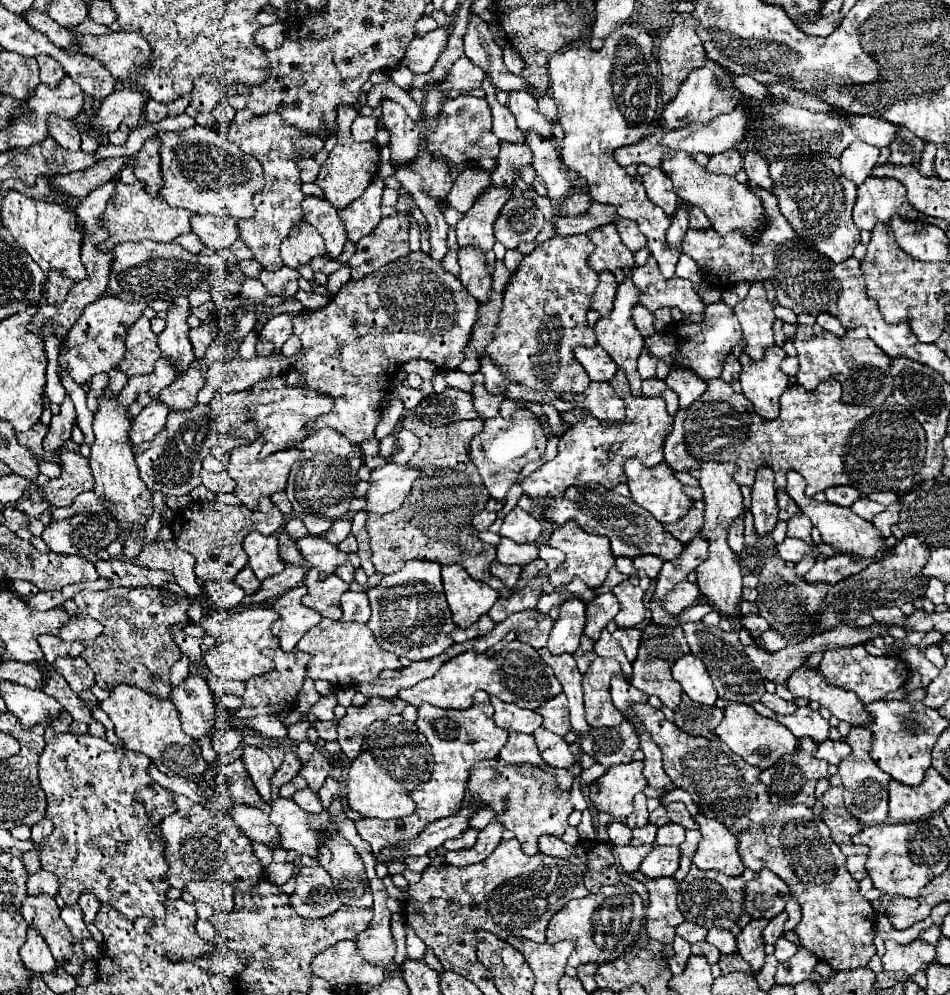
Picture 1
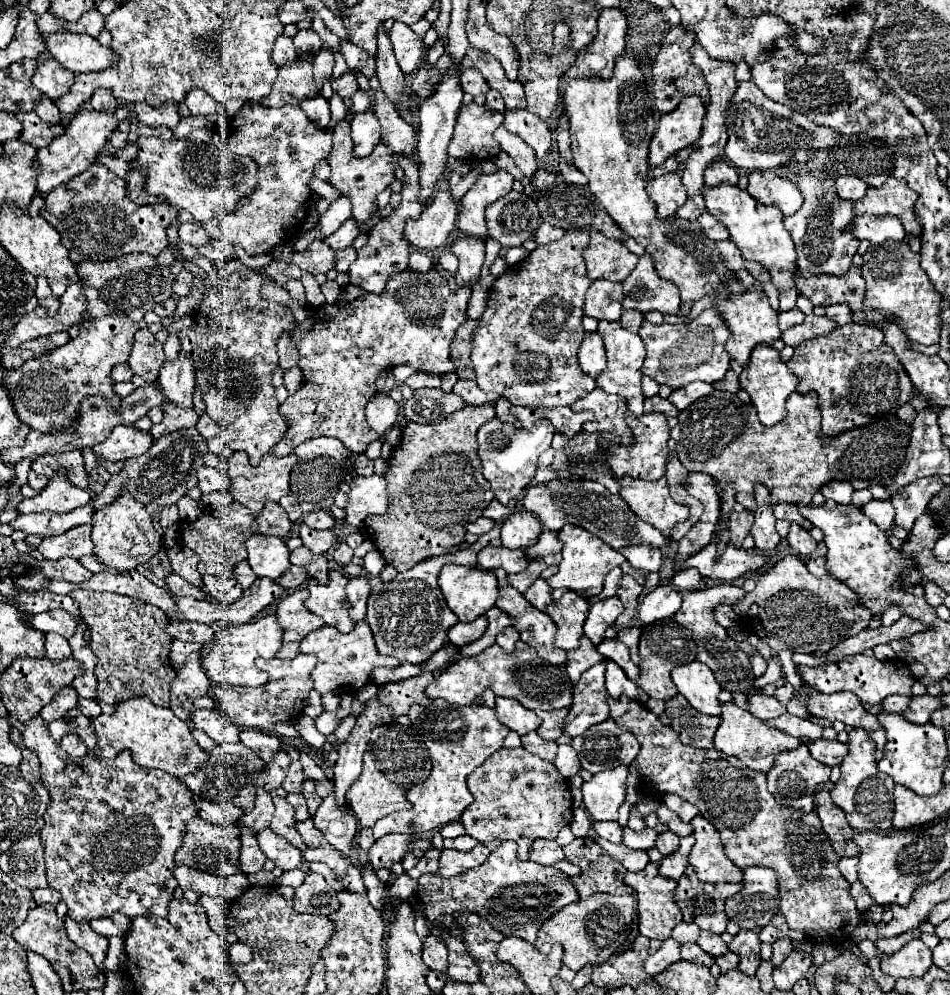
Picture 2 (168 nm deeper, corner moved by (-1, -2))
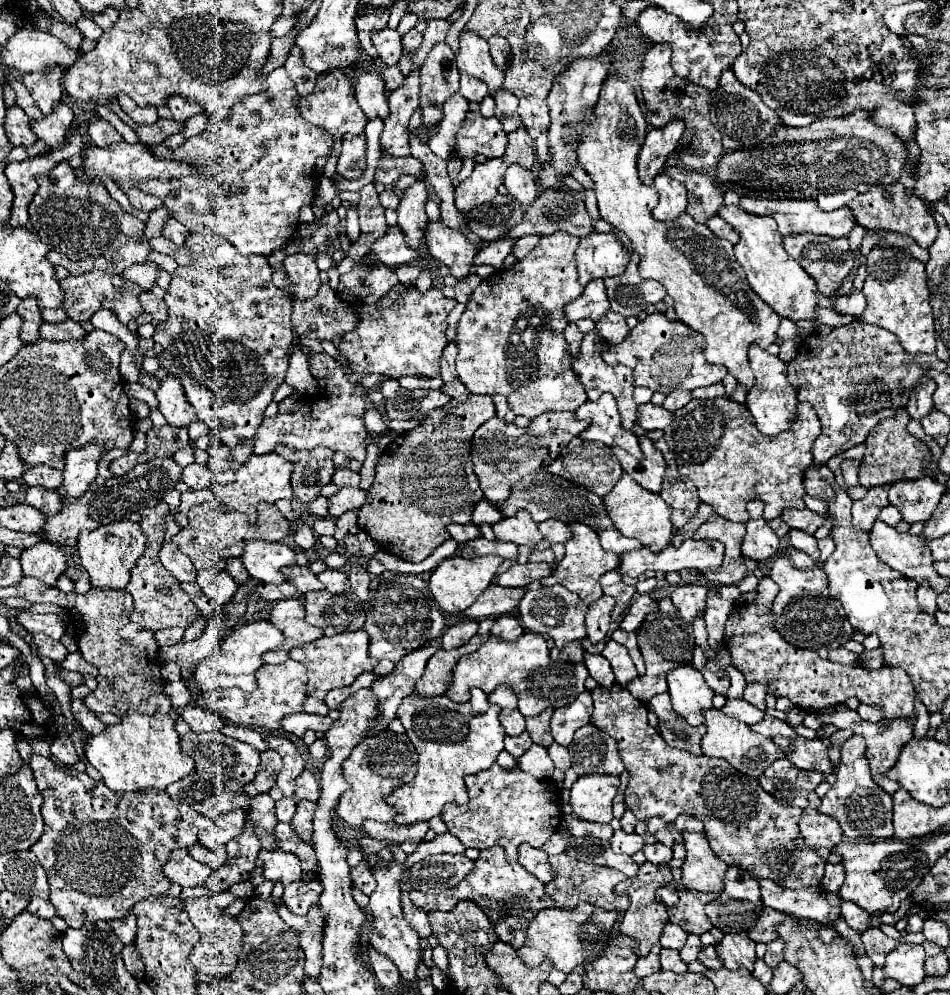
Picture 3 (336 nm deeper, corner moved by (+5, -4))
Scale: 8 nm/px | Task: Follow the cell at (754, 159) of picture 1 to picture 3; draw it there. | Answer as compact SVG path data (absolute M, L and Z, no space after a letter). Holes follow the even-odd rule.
M742 196L740 198L740 208L746 212L754 214L770 214L778 222L778 230L782 236L788 234L800 234L800 232L812 232L812 234L824 234L832 238L848 238L852 228L858 224L854 218L854 212L844 206L834 212L822 212L816 204L816 198L804 198L804 200L768 200L768 198L752 198L752 196Z

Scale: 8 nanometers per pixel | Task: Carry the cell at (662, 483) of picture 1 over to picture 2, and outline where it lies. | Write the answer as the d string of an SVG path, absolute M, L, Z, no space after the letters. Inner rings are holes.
M624 476L620 480L620 496L638 518L658 528L662 534L666 534L666 538L670 538L674 524L688 518L686 506L676 504L670 498L666 478L660 478L658 482L646 482Z

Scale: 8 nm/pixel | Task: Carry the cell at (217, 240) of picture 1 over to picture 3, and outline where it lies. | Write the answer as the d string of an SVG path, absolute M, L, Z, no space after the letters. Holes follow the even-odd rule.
M168 220L164 230L162 230L162 236L176 242L176 244L186 244L186 238L188 238L188 228L184 224L180 224L178 220Z

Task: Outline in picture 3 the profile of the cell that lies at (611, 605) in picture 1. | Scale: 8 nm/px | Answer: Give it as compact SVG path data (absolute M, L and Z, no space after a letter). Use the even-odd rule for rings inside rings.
M602 596L600 600L596 600L586 614L586 632L588 632L588 640L592 644L598 644L602 638L606 638L608 628L610 628L610 612L614 608L614 600L612 596Z

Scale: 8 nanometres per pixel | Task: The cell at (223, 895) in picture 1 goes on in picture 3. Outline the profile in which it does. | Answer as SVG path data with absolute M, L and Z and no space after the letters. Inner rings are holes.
M174 850L164 866L164 874L170 878L170 882L180 884L182 888L188 886L192 888L192 886L202 886L212 874L212 870L196 862L192 856L188 856L188 850Z

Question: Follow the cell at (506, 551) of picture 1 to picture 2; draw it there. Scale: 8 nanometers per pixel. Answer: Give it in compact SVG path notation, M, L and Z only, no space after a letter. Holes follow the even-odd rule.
M544 530L544 532L540 534L538 544L526 548L524 552L526 552L526 556L528 556L530 560L538 560L538 558L548 556L548 554L558 554L560 550L562 550L562 542L560 542L560 538L558 538L558 532Z

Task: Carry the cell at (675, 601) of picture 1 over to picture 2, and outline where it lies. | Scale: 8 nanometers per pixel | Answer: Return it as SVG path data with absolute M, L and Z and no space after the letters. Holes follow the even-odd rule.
M660 584L642 598L638 608L638 622L646 626L652 624L654 620L670 618L678 612L680 604L682 604L682 596L672 586Z

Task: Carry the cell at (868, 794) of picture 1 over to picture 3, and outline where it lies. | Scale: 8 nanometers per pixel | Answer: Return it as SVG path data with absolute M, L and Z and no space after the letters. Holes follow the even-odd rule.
M850 736L842 746L842 762L836 770L836 784L822 798L820 812L834 816L842 826L844 834L852 840L856 838L894 838L892 832L892 798L884 792L870 776L868 760L864 756L866 744L862 736Z

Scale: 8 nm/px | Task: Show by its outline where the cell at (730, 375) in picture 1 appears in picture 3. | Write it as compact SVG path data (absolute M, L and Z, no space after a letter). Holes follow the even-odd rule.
M720 382L720 384L714 384L714 386L696 388L696 390L692 392L692 396L694 396L694 398L716 398L716 396L724 396L724 392L726 392L726 388L724 388L724 384Z

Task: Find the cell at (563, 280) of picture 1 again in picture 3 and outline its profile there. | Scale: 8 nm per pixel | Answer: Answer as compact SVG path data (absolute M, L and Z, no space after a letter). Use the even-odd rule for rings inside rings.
M556 232L542 236L538 246L522 260L514 262L508 270L496 272L474 290L466 302L466 312L458 322L458 358L456 370L460 382L472 394L502 394L508 398L508 404L516 416L536 418L542 412L550 410L576 410L584 404L586 390L572 370L572 356L568 354L568 344L564 338L564 328L568 326L564 306L580 296L584 290L578 282L574 250L578 248L580 238L568 232Z

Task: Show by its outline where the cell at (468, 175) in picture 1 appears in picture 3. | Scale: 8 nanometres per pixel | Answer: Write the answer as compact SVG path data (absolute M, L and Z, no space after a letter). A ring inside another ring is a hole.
M390 226L382 238L378 238L370 248L370 262L380 262L390 268L408 264L418 258L416 248L408 246L400 226Z

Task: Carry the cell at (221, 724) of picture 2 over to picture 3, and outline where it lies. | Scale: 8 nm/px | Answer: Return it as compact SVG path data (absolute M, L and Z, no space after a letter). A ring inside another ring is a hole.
M200 706L184 708L182 720L190 724L192 732L214 732L222 728L222 720L214 712L208 712L208 708L200 708Z

